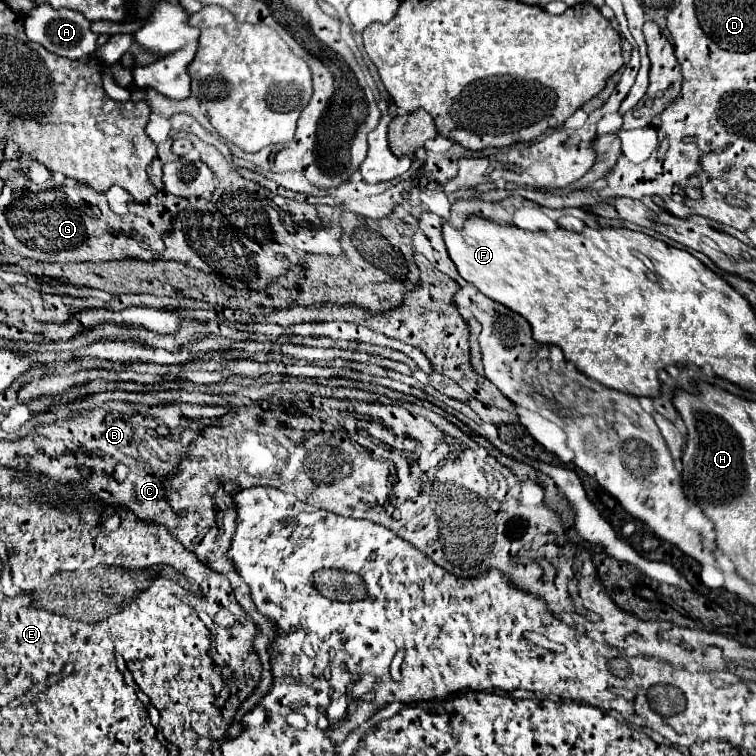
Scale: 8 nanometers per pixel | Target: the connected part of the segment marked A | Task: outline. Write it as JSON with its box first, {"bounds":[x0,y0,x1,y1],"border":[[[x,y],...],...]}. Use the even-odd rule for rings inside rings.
{"bounds":[25,3,97,59],"border":[[[41,3],[33,11],[25,15],[25,33],[31,41],[41,43],[47,51],[67,57],[67,59],[81,59],[85,55],[93,55],[97,49],[97,35],[89,29],[89,21],[71,9],[51,9],[51,5]]]}

